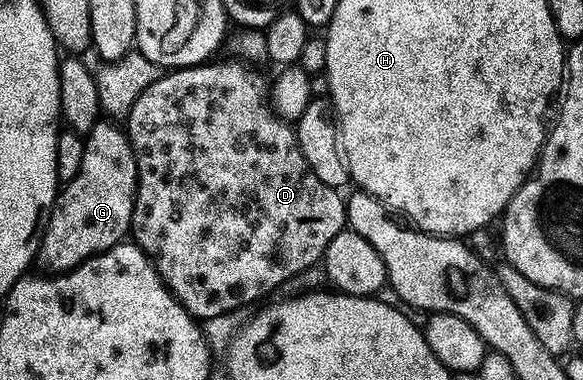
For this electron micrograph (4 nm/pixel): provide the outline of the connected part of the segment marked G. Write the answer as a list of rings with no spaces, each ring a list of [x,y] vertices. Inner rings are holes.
[[[99,120],[95,128],[84,135],[83,164],[79,164],[79,172],[75,172],[72,180],[60,187],[57,200],[53,203],[53,211],[49,214],[49,223],[45,226],[45,234],[41,238],[41,246],[37,250],[36,265],[42,266],[45,272],[64,272],[73,270],[89,258],[102,254],[115,244],[126,241],[130,233],[129,225],[135,208],[135,192],[137,191],[137,161],[129,143],[129,135],[113,122]]]

